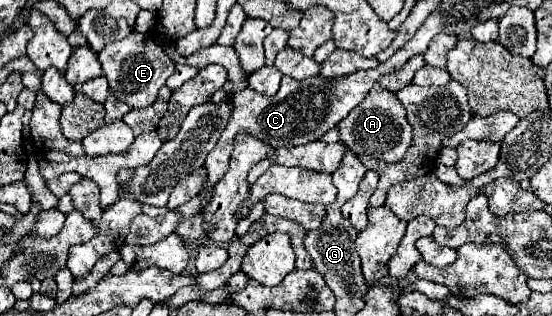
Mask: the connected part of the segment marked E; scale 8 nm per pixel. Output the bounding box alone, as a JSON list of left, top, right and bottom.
[99,30,175,108]

